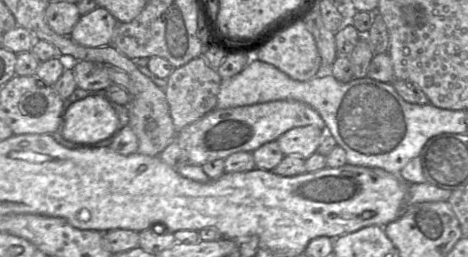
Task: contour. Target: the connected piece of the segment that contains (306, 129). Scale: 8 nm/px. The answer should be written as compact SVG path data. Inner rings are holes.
M308 125L295 127L283 133L277 143L284 155L297 155L304 160L317 151L324 130Z

